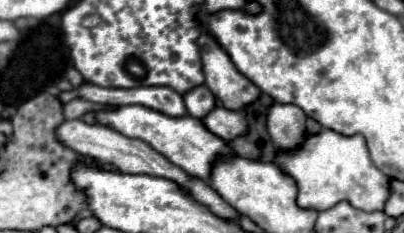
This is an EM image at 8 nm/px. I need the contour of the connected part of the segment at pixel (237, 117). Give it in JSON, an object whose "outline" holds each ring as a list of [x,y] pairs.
{"outline":[[[217,107],[213,109],[205,119],[203,119],[205,127],[215,133],[217,137],[225,139],[225,141],[233,141],[241,135],[247,133],[249,125],[247,125],[247,119],[241,111],[229,111],[225,107]]]}

